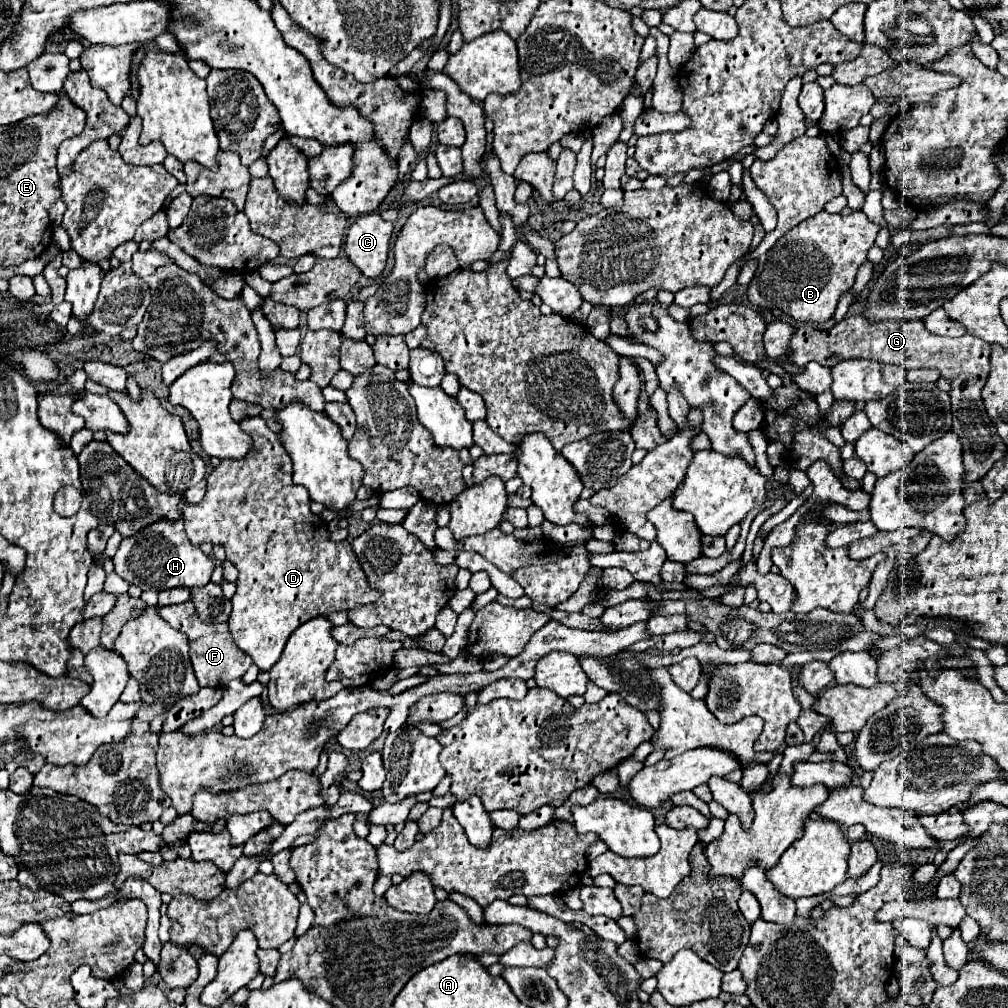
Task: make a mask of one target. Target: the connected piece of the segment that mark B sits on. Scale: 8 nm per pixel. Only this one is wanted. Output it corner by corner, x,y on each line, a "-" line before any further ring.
820,211
802,221
758,259
756,275
746,291
750,305
780,309
804,323
828,321
836,311
838,297
854,285
856,271
874,245
878,229
862,211
852,211
846,217

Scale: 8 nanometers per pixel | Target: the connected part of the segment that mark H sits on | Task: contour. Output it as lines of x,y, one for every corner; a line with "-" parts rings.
178,517
176,521
160,519
132,537
124,537
112,561
116,573
130,585
138,585
142,591
204,587
214,571
214,561
200,547
192,545
190,539
186,537
182,517

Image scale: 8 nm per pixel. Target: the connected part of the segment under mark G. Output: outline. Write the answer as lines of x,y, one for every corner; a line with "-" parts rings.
862,315
844,317
828,331
820,331
808,325
796,329
790,339
790,351
780,357
778,365
796,365
804,367
808,361
818,361
824,367
832,367
844,359
870,359
878,363
894,363
898,367
910,369
936,369
940,377
944,377
950,387
952,399
952,431
960,437
964,447
964,485
982,479
990,467
1006,455
1004,441
996,435
994,423
988,419
984,411
984,403
980,391
990,373
990,343
976,339
974,335
962,337
940,337
932,335
922,319
912,321
882,321
882,323
866,323

